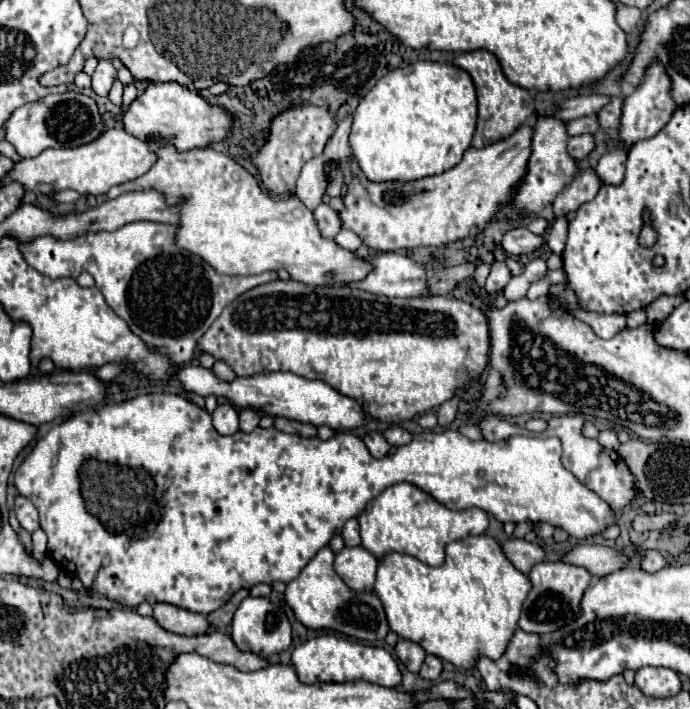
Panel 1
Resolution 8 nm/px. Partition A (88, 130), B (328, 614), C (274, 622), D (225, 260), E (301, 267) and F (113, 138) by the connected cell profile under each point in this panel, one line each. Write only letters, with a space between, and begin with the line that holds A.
A
B
C
D E
F

